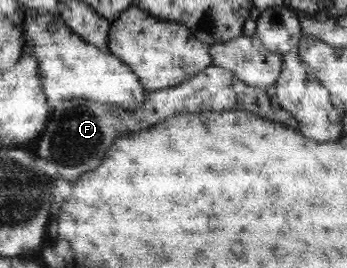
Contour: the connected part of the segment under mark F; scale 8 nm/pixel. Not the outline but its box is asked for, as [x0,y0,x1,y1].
[35,65,298,184]

